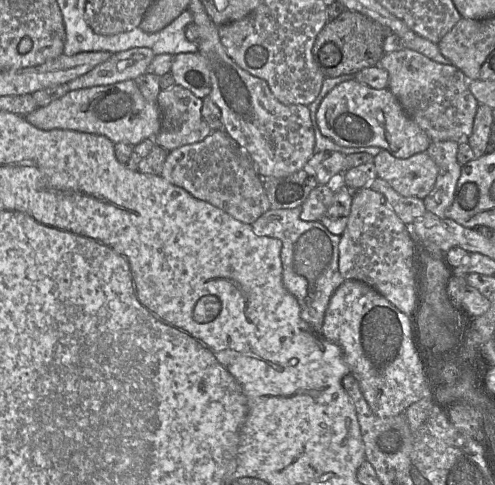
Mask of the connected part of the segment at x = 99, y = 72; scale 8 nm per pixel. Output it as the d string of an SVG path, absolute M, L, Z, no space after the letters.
M147 47L131 48L113 53L108 60L66 85L71 90L78 90L135 80L148 72L154 56L154 52Z

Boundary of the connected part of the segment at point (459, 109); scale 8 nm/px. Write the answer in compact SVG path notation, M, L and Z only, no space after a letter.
M409 48L383 54L378 65L389 75L388 89L404 112L430 138L438 141L467 141L472 133L479 103L469 89L464 73L452 64L440 64Z

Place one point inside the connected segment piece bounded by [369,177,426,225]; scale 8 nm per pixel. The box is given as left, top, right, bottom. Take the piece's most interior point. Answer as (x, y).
(408, 209)

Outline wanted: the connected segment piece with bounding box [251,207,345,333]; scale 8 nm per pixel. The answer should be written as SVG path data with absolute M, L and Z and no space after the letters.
M301 207L269 209L251 227L258 236L273 237L282 242L280 260L283 285L297 299L301 309L301 318L315 331L322 333L324 316L330 298L335 290L345 281L339 271L339 244L341 236L332 234L320 221L301 220L301 211Z

